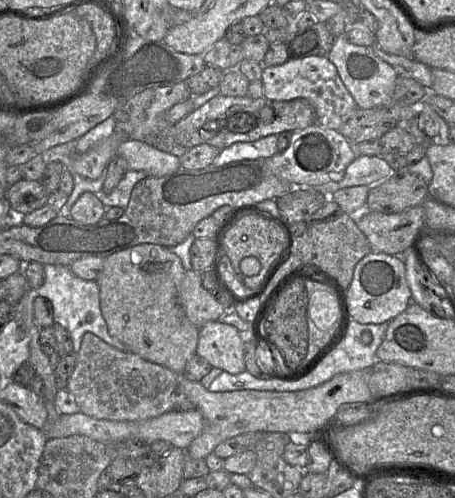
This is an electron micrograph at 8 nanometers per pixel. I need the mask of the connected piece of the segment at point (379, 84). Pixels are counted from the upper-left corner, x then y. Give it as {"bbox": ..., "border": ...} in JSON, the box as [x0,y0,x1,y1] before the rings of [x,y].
{"bbox":[327,33,418,124],"border":[[[345,33],[334,39],[327,57],[336,66],[342,82],[359,108],[388,108],[399,124],[418,117],[418,106],[396,105],[394,103],[393,86],[398,75],[390,64],[375,54],[372,46],[355,45],[347,39]]]}

